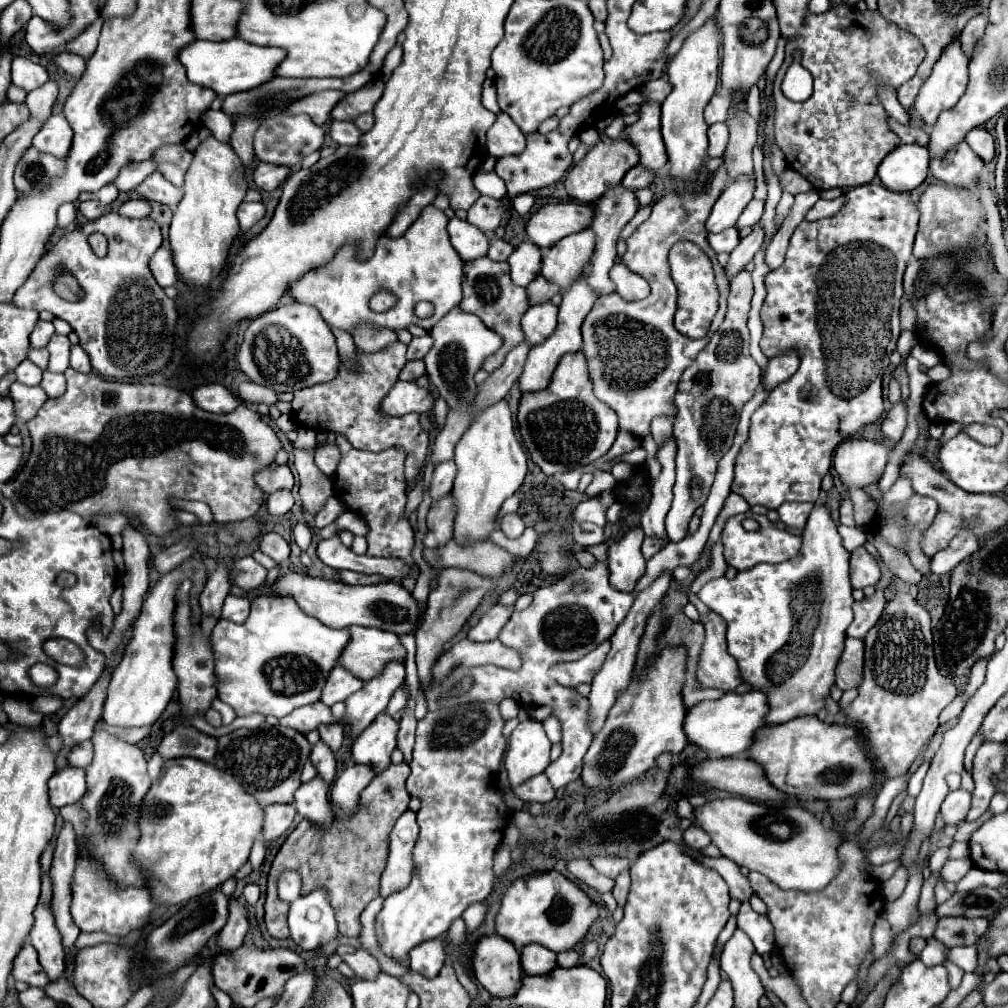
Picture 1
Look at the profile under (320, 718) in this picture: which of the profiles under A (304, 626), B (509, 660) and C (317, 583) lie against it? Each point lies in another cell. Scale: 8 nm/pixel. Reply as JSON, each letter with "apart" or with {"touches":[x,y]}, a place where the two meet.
{"A":{"touches":[299,707]},"B":"apart","C":"apart"}

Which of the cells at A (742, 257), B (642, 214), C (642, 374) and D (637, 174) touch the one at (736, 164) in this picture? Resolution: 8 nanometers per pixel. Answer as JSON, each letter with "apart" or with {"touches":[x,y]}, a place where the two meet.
{"A":"apart","B":"apart","C":{"touches":[726,167]},"D":"apart"}

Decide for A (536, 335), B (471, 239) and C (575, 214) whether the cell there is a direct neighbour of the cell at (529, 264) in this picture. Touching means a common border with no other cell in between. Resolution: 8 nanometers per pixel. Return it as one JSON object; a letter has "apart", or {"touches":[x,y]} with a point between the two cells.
{"A":"apart","B":"apart","C":{"touches":[534,243]}}

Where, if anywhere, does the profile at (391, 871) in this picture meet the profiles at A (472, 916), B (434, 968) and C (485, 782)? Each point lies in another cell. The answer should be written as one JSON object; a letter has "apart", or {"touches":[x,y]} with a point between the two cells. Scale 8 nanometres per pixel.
{"A":"apart","B":"apart","C":{"touches":[411,859]}}

